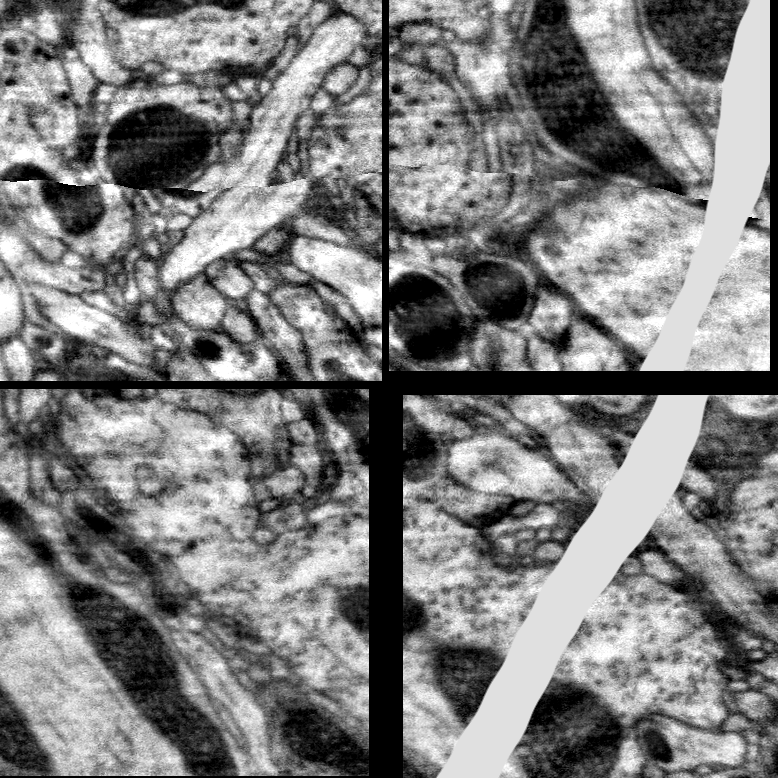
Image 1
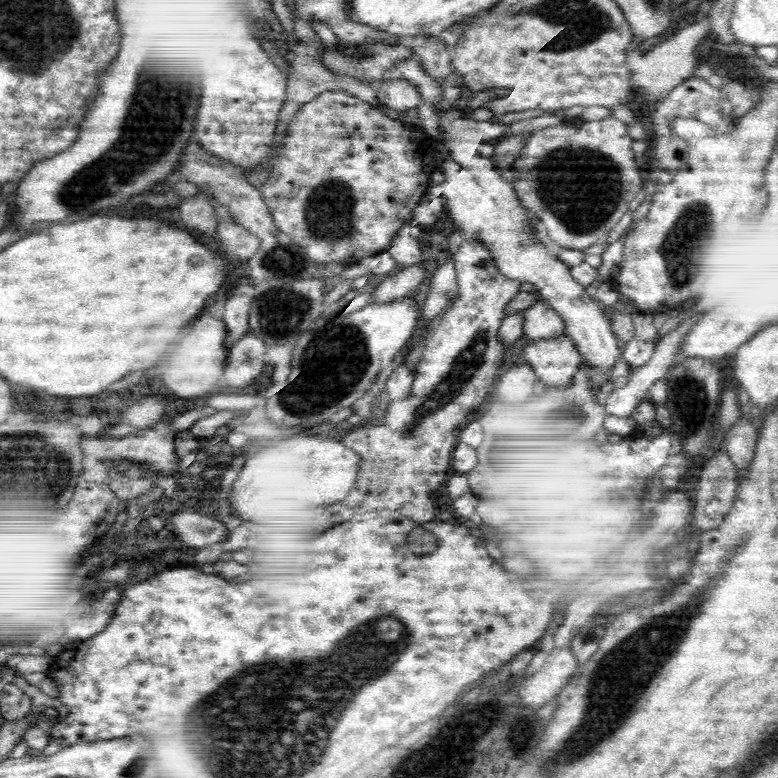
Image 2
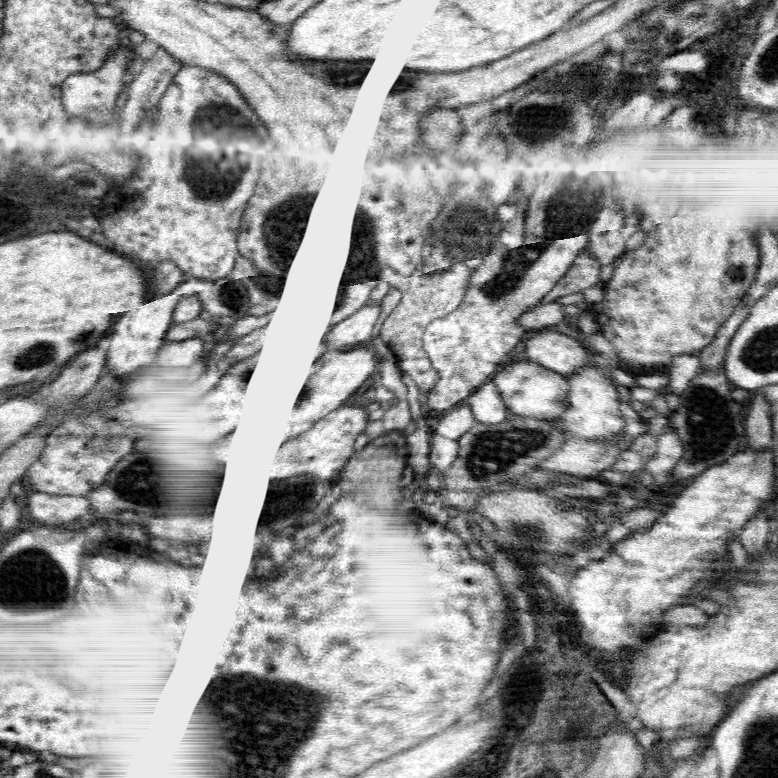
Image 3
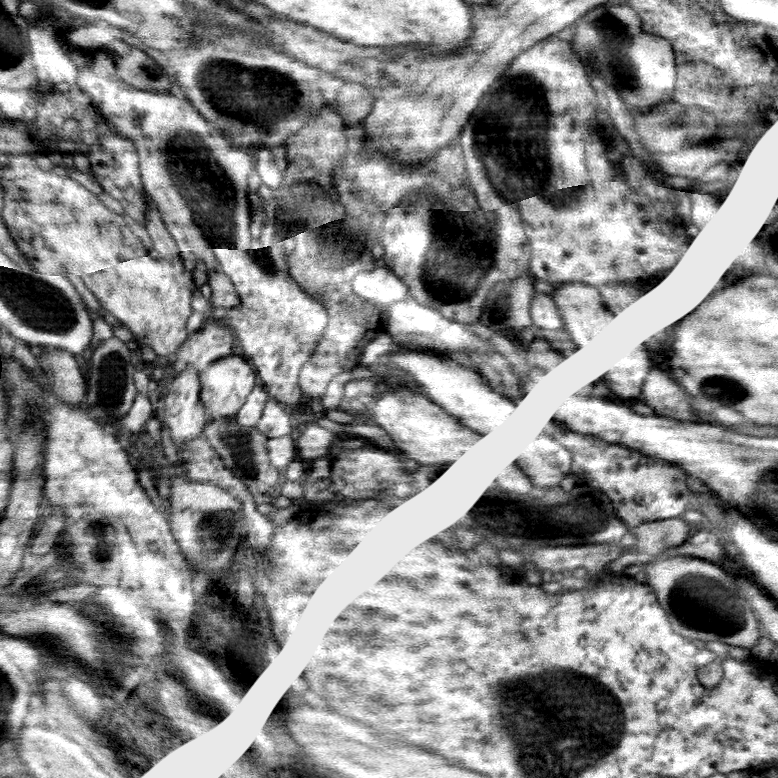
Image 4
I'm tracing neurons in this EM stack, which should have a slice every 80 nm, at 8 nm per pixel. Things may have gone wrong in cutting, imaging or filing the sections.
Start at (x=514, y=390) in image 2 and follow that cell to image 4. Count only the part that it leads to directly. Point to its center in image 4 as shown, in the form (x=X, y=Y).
(x=250, y=415)

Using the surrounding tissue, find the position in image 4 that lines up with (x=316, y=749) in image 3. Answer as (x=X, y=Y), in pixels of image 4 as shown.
(x=482, y=734)

